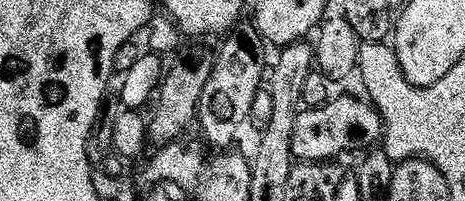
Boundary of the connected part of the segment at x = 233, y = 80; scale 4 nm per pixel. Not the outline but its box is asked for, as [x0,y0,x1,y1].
[200,33,260,149]

